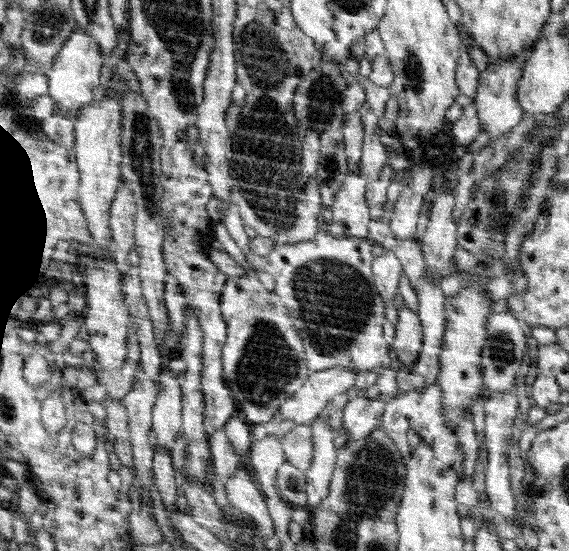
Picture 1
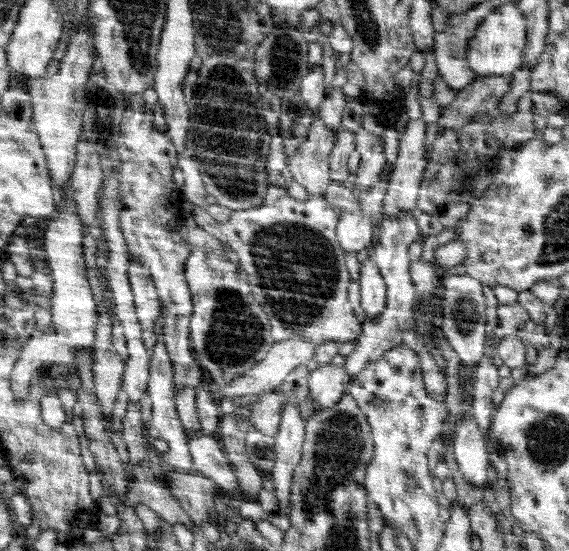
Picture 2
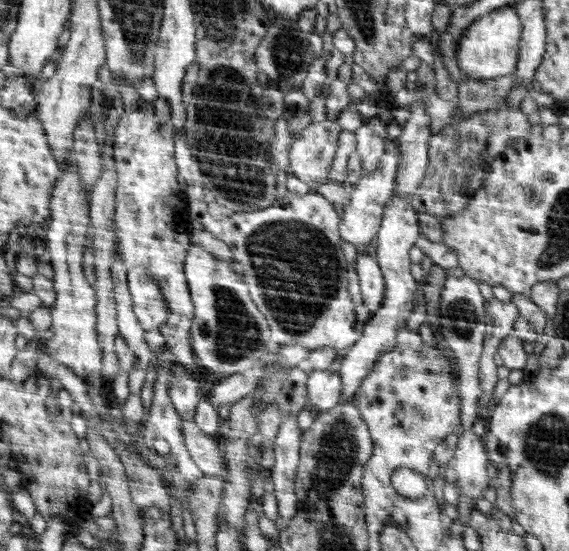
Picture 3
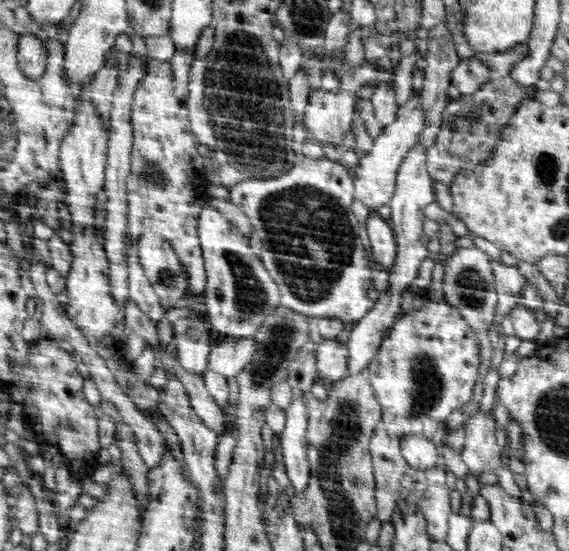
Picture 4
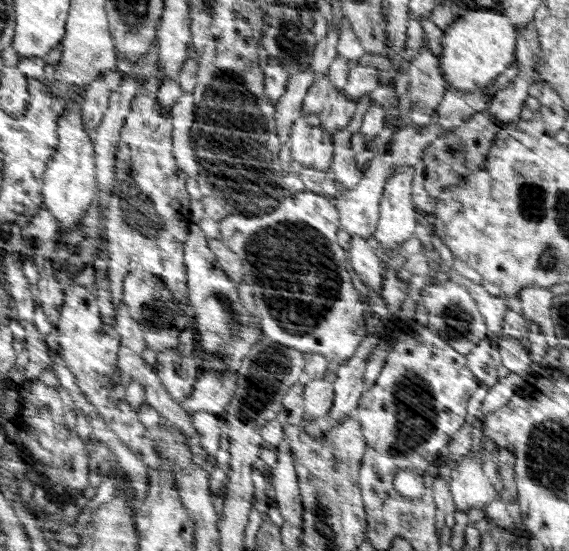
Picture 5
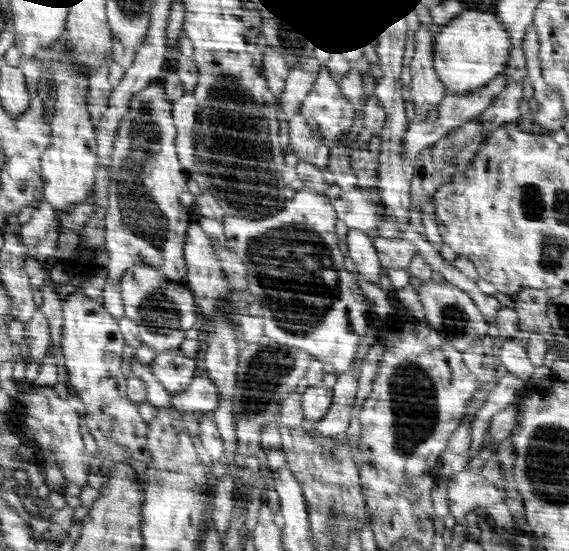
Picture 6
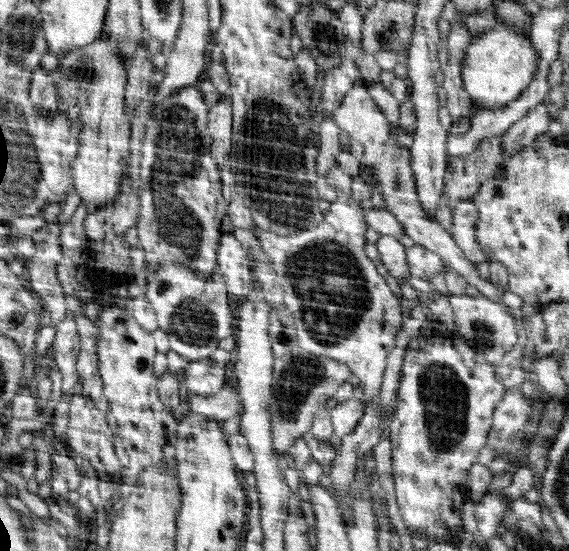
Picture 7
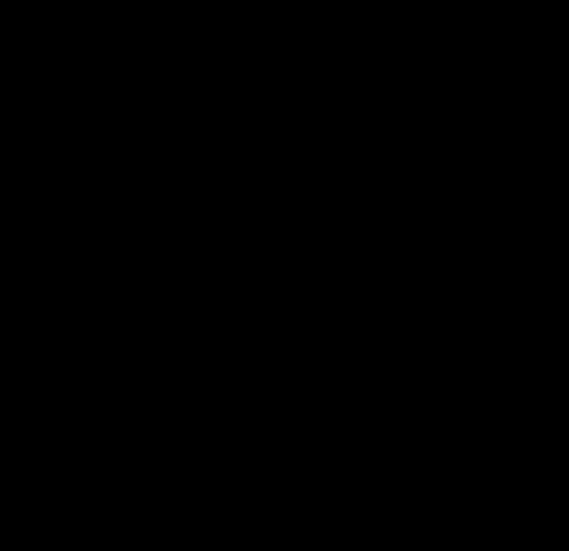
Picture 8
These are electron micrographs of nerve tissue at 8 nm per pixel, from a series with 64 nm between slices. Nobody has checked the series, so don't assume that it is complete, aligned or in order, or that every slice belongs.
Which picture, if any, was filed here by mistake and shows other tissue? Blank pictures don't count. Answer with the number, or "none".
none

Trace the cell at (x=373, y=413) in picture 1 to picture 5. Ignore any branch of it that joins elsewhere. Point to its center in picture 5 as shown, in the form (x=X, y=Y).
(x=319, y=397)

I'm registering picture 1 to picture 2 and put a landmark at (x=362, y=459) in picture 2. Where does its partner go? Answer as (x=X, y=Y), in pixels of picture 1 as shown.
(x=392, y=495)

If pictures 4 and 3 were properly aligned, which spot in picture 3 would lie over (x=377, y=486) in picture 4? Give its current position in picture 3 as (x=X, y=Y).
(x=368, y=519)

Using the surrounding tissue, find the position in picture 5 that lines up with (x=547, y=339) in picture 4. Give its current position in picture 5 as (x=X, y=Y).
(x=535, y=370)

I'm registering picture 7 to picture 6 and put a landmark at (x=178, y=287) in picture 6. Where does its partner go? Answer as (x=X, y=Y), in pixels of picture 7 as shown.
(x=210, y=297)

